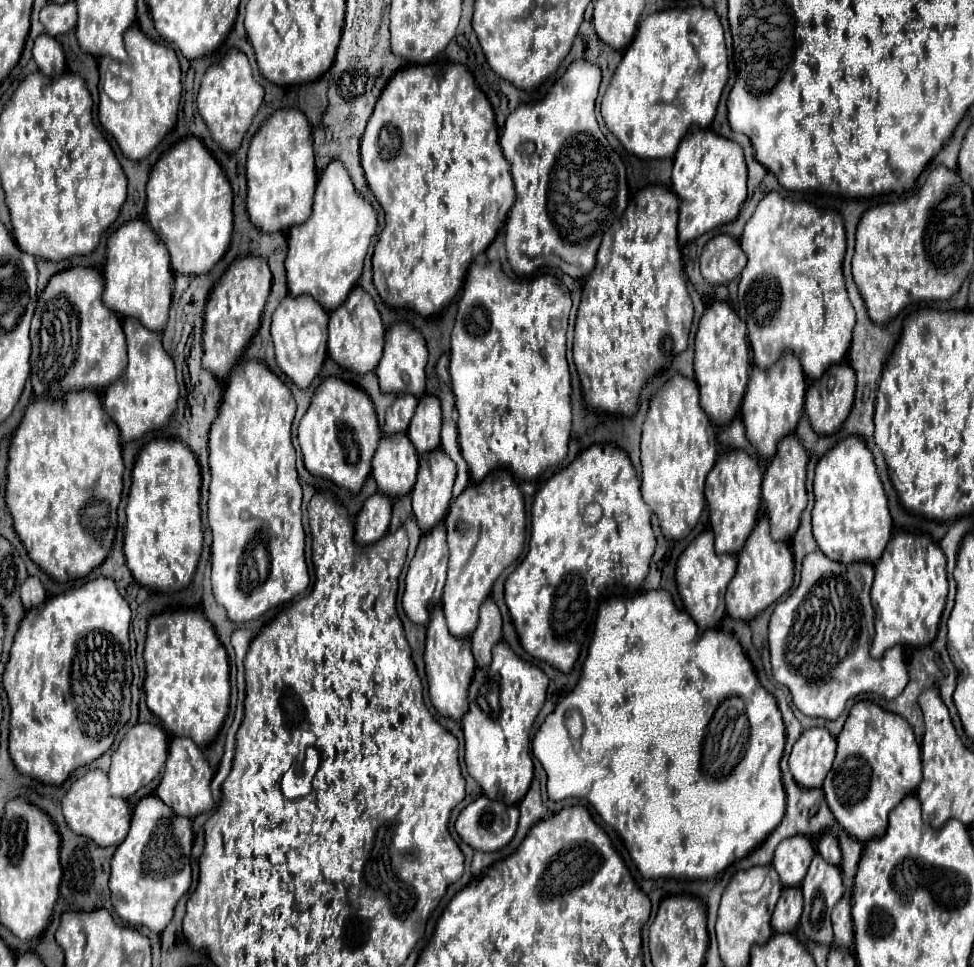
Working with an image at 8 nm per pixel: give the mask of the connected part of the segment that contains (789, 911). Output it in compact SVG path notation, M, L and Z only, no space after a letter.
M785 887L771 917L773 931L793 933L799 925L801 911L803 911L803 893L799 893L799 887Z

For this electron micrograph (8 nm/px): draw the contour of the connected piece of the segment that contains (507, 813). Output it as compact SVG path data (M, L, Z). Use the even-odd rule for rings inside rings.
M481 795L459 813L455 829L471 849L493 853L513 839L517 819L517 805L503 805Z

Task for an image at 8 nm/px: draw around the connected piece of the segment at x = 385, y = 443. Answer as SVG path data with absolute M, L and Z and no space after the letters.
M405 433L381 437L373 457L373 477L379 493L393 499L407 495L415 485L417 467L417 451Z

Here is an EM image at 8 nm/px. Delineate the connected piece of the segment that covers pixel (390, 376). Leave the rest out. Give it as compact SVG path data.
M395 323L385 335L383 357L375 369L379 377L379 387L383 393L415 393L423 397L425 393L425 365L427 365L427 347L423 335L409 323Z

